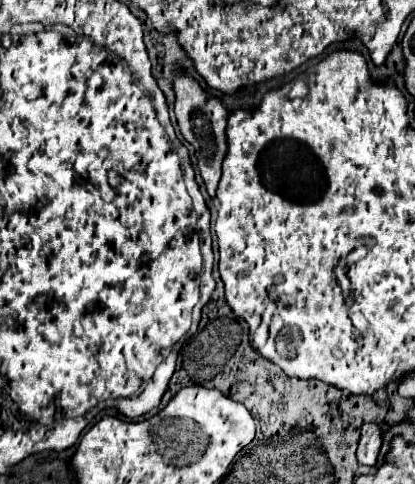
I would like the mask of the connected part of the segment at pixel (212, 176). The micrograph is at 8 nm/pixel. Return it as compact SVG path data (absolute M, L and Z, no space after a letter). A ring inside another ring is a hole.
M180 72L174 80L174 92L176 92L176 118L178 118L178 126L184 134L184 138L192 144L196 158L198 158L198 168L202 174L202 180L206 184L206 190L210 194L212 200L216 200L216 188L222 176L222 162L224 156L228 152L228 142L226 142L226 122L228 122L228 110L220 104L218 98L206 94L200 84L196 80L192 80L190 76L186 76L184 72Z

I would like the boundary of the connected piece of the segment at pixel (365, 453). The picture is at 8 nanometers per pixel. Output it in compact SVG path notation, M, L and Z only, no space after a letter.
M364 424L362 438L358 444L358 462L366 466L376 466L382 448L382 428L378 424Z

